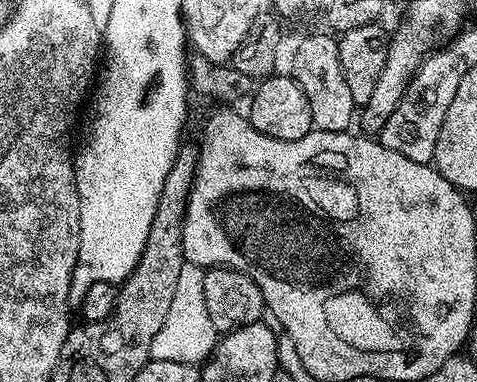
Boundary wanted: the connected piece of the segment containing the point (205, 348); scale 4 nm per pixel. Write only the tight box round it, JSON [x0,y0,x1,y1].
[151,262,216,362]

